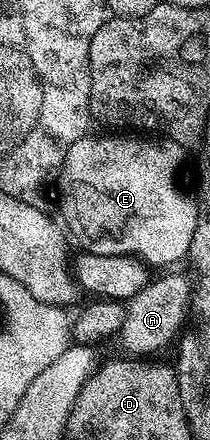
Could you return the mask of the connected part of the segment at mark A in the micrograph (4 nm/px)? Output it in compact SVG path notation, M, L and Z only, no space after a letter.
M173 272L162 273L165 274L162 278L154 277L134 298L128 299L119 341L133 353L130 355L156 355L153 354L156 350L163 349L169 341L172 343L182 333L187 318L191 282L186 275L184 278L181 274L169 273Z

